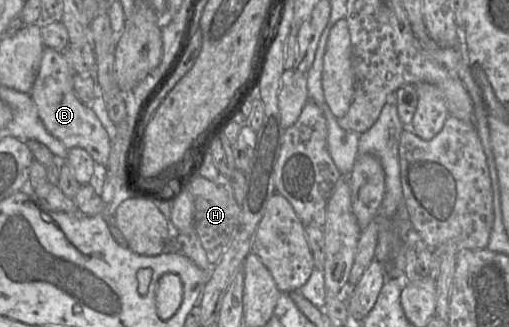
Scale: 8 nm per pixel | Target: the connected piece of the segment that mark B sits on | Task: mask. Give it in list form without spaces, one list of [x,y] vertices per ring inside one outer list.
[[[45,47],[30,96],[36,105],[40,120],[52,136],[60,140],[67,149],[85,149],[98,168],[105,168],[111,150],[110,138],[92,108],[77,98],[72,86],[73,75],[74,72],[62,53]]]

